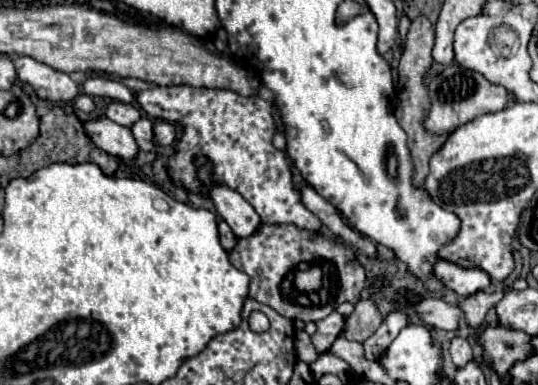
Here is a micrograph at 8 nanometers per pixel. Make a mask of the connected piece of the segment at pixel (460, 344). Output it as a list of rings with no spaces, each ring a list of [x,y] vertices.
[[[453,337],[449,343],[449,355],[451,355],[455,367],[463,367],[467,361],[471,361],[473,358],[469,341],[463,337]]]

